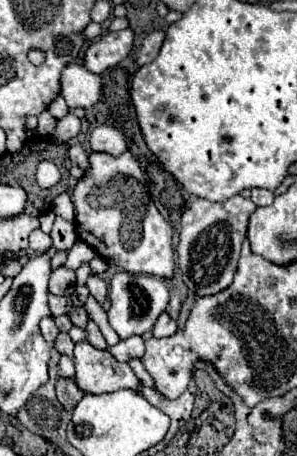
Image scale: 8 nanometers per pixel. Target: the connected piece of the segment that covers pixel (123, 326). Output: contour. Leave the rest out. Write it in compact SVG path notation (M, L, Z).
M128 272L114 274L108 298L110 298L108 320L120 338L130 338L132 334L144 334L146 330L152 330L156 318L168 306L168 290L164 286L164 280L146 274L128 274Z

